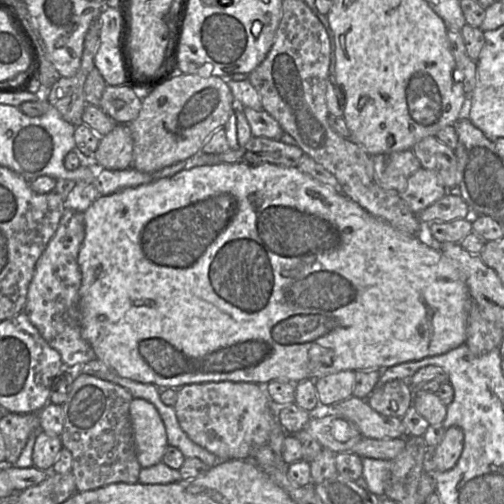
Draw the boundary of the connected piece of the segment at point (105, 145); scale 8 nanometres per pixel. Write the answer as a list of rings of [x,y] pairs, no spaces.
[[[116,124],[111,132],[100,137],[93,162],[108,170],[132,166],[133,139],[128,124]]]

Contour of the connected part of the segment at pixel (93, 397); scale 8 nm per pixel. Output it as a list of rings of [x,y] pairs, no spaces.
[[[81,374],[74,380],[62,405],[64,424],[60,438],[63,448],[72,454],[71,472],[75,478],[76,492],[113,483],[138,482],[141,466],[135,453],[129,415],[133,398],[124,387],[89,374]]]

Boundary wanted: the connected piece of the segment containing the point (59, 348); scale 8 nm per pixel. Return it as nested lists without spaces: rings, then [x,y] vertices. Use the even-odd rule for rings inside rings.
[[[65,208],[56,232],[36,263],[22,311],[44,340],[60,354],[62,362],[68,366],[96,360],[94,350],[82,335],[82,316],[79,308],[82,276],[78,254],[84,237],[83,212]]]

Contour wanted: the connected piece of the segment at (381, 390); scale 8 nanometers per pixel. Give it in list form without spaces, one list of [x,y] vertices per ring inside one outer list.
[[[392,380],[375,388],[367,398],[368,404],[384,416],[402,418],[412,406],[414,393],[404,380]]]

